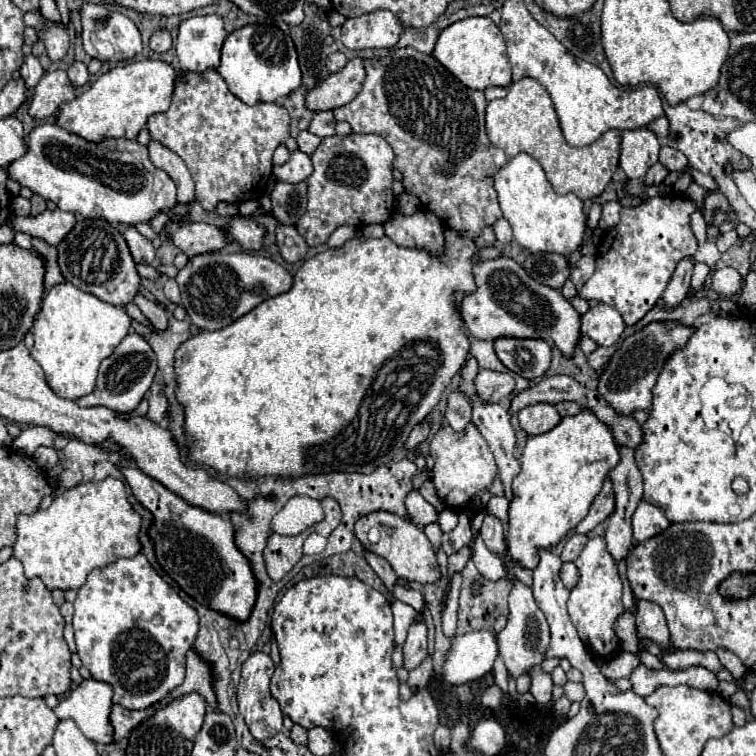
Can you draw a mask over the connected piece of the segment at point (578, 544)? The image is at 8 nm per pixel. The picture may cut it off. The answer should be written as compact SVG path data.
M574 534L574 536L566 542L566 546L564 546L562 554L560 554L562 562L574 562L574 560L580 556L582 548L586 546L586 542L588 542L588 538L586 538L584 534Z

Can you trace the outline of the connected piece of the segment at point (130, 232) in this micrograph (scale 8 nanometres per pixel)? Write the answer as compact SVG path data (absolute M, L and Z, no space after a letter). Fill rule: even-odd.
M134 226L124 232L124 238L128 242L128 248L130 248L136 264L150 264L154 260L156 250L154 250L152 242L148 238L144 238L140 232L136 232Z

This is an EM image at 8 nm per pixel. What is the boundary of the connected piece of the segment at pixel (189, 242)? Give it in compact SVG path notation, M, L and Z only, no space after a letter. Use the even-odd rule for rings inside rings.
M168 222L166 226L166 236L188 256L196 256L196 254L206 254L206 252L214 252L214 250L222 250L230 238L224 234L224 230L212 226L212 224L204 224L204 222L182 222L182 224L174 224Z

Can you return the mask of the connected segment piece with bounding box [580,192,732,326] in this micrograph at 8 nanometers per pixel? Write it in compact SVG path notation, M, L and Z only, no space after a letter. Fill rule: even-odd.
M676 192L648 198L636 208L622 208L618 226L602 236L596 252L596 272L582 286L580 298L614 306L622 314L626 326L640 322L660 300L676 270L676 262L680 262L680 258L694 258L696 236L690 228L690 216L696 210L702 212L706 224L714 224L716 212L730 212L732 208L726 196L718 192L708 192L700 208L696 202L680 198Z

